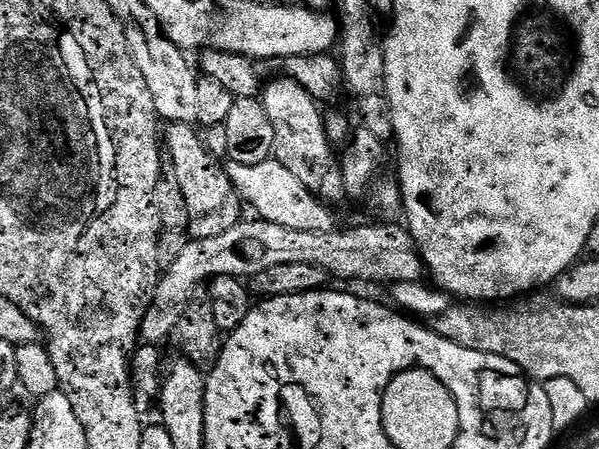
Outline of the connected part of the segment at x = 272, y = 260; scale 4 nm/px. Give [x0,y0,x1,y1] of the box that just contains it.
[139,219,426,342]

